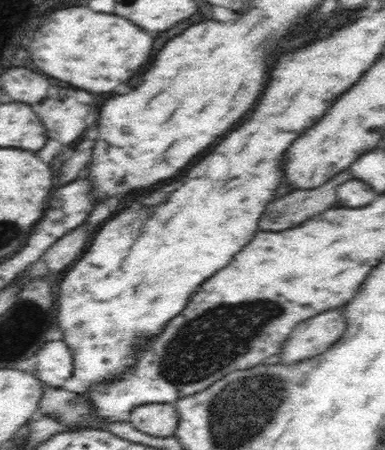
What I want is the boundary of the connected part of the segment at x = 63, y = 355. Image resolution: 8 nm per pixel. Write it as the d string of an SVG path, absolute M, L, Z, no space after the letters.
M64 340L45 343L37 356L37 377L43 386L62 388L73 376L73 358Z

